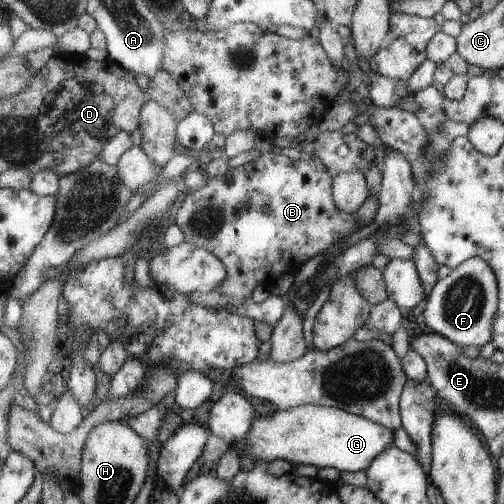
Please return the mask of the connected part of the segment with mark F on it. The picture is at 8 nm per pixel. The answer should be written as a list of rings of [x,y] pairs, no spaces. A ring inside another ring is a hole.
[[[471,257],[452,268],[447,276],[437,279],[425,298],[422,315],[433,333],[449,339],[457,346],[473,346],[479,350],[489,342],[498,310],[498,287],[491,266],[482,258]]]

